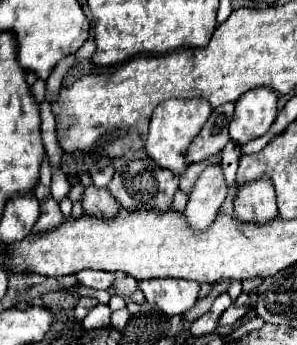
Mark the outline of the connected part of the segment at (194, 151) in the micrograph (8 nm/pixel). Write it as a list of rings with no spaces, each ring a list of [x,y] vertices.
[[[226,103],[222,107],[212,109],[204,129],[198,133],[198,137],[188,147],[188,161],[202,161],[212,153],[218,153],[228,143],[228,123],[234,115],[234,103]]]

